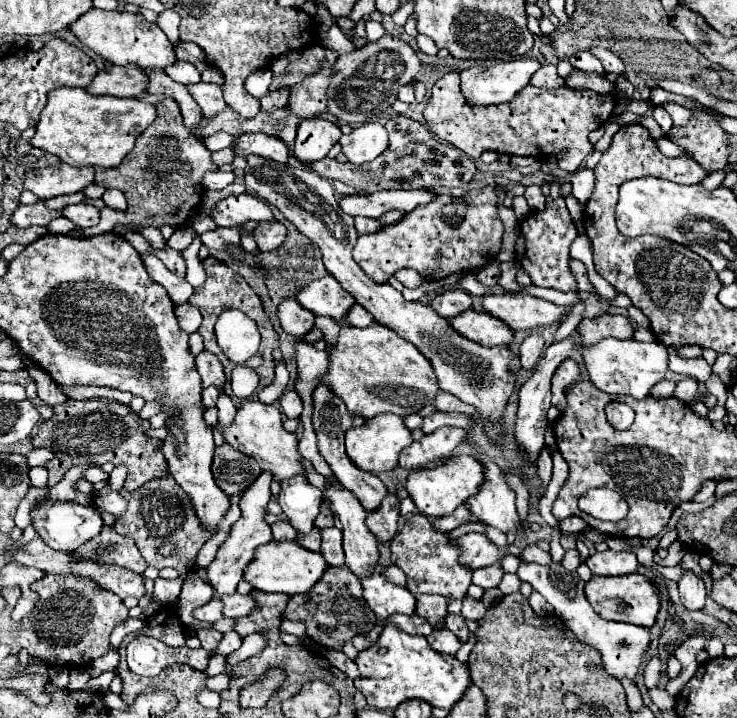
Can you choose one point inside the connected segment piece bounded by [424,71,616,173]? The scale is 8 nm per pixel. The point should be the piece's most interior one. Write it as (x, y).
(538, 122)

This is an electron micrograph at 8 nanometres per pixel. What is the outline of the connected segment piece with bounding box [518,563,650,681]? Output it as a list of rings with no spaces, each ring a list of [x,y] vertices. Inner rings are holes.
[[[520,563],[518,575],[522,581],[530,583],[552,607],[554,613],[566,623],[566,627],[584,643],[600,649],[602,653],[602,663],[608,675],[620,679],[628,677],[634,681],[634,677],[640,673],[648,643],[650,643],[650,633],[646,627],[638,625],[628,625],[628,623],[614,623],[598,617],[598,613],[592,609],[584,595],[584,581],[578,577],[576,571],[566,571],[562,565],[538,565],[538,563]]]

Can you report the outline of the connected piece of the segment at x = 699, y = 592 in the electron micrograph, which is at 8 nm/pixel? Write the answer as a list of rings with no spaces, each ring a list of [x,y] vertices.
[[[686,573],[682,575],[682,579],[678,581],[678,589],[680,589],[680,601],[686,609],[696,611],[704,607],[704,599],[706,599],[706,587],[702,583],[700,577],[696,577],[694,573]]]

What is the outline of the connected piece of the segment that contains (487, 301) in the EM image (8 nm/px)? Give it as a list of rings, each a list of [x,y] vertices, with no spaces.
[[[486,293],[482,295],[482,307],[514,331],[550,327],[560,323],[564,315],[564,307],[526,293]]]

